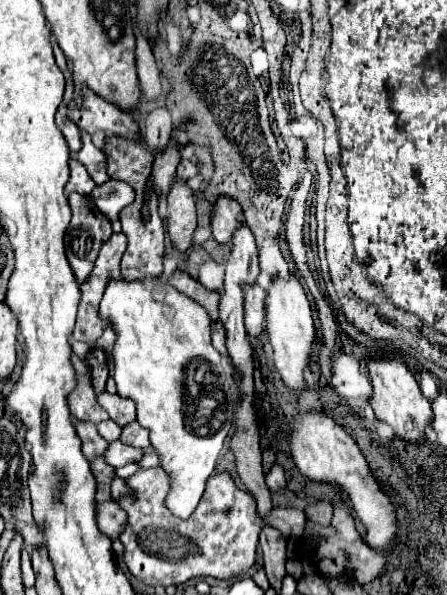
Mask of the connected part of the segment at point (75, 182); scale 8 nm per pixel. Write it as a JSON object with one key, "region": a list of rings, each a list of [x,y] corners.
{"region":[[[69,161],[69,165],[71,165],[71,179],[69,179],[69,183],[67,183],[67,191],[71,193],[71,191],[81,191],[81,193],[91,193],[93,191],[93,187],[95,187],[95,181],[93,179],[89,179],[89,173],[85,171],[85,167],[79,163],[79,161]]]}

